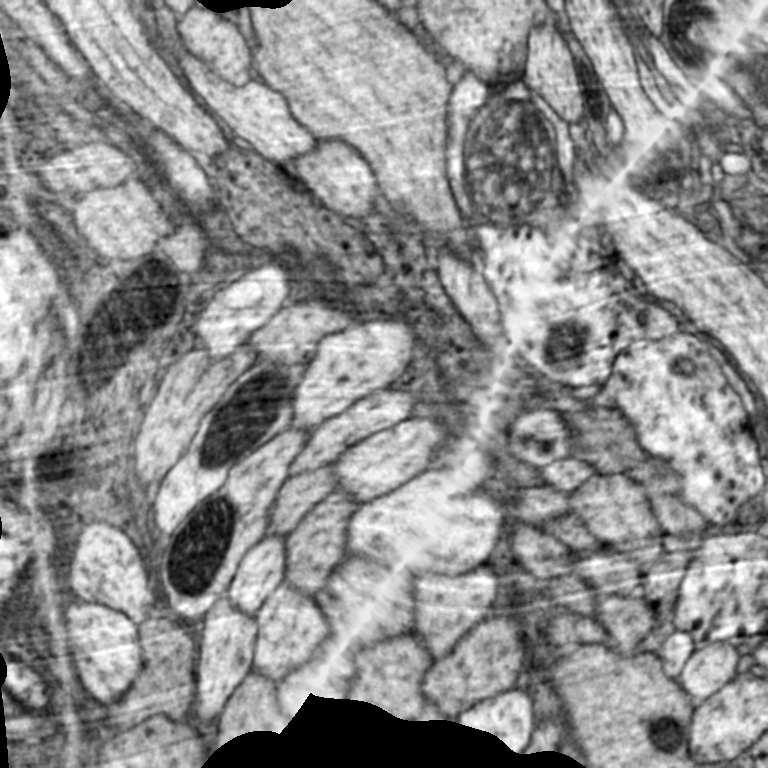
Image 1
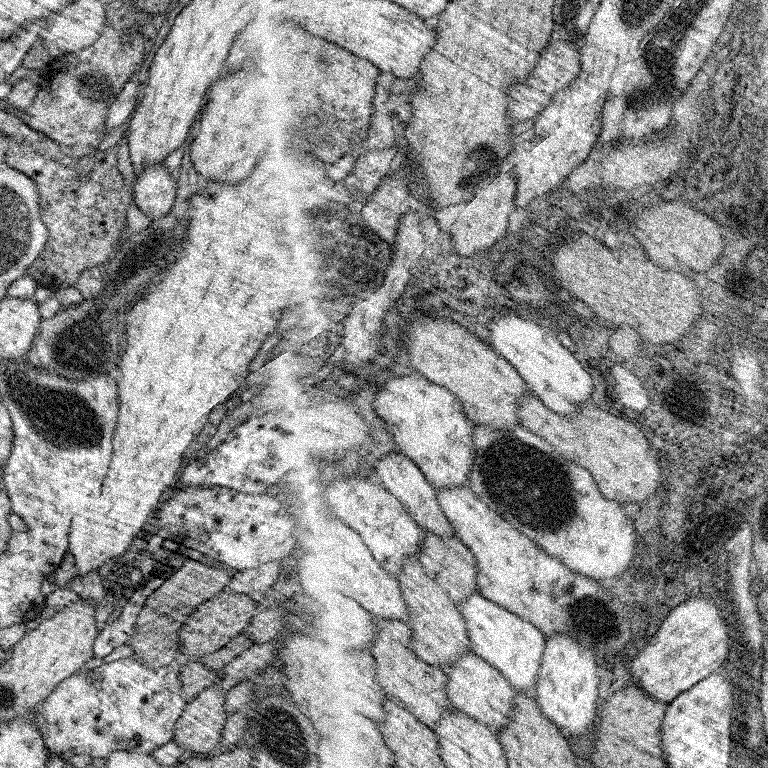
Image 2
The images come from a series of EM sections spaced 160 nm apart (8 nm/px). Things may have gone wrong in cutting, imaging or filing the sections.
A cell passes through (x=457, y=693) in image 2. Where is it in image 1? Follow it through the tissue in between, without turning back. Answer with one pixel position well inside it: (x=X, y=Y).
(x=287, y=627)

